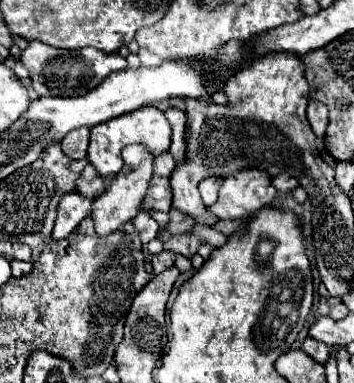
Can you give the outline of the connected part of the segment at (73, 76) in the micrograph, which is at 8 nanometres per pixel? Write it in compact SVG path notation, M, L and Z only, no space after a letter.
M32 40L28 44L28 48L20 56L20 62L28 68L32 88L38 92L38 96L82 96L98 86L110 72L118 72L128 66L118 52L106 54L96 48L62 50L38 40Z

